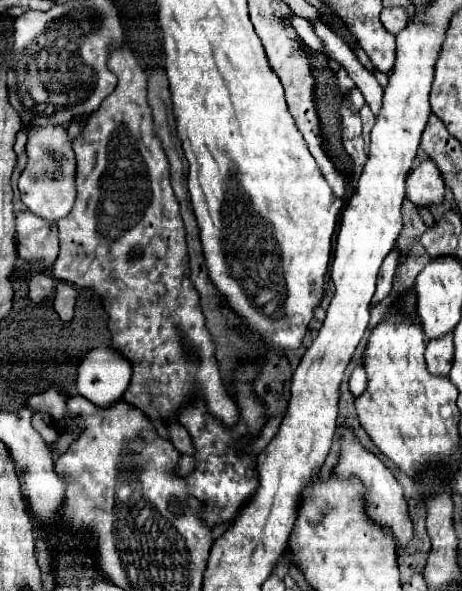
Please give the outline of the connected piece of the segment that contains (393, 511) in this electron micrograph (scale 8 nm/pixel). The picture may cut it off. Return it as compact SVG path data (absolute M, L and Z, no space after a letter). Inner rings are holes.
M344 428L344 438L342 438L342 456L336 464L336 474L340 478L350 478L350 476L358 476L362 480L362 484L366 486L366 502L368 502L368 510L372 514L372 518L376 522L380 522L384 528L388 528L396 540L400 540L400 544L406 544L412 538L412 522L408 518L408 508L406 508L406 500L402 496L402 486L396 482L396 478L392 476L392 472L370 452L366 452L360 442L356 440L356 436Z

